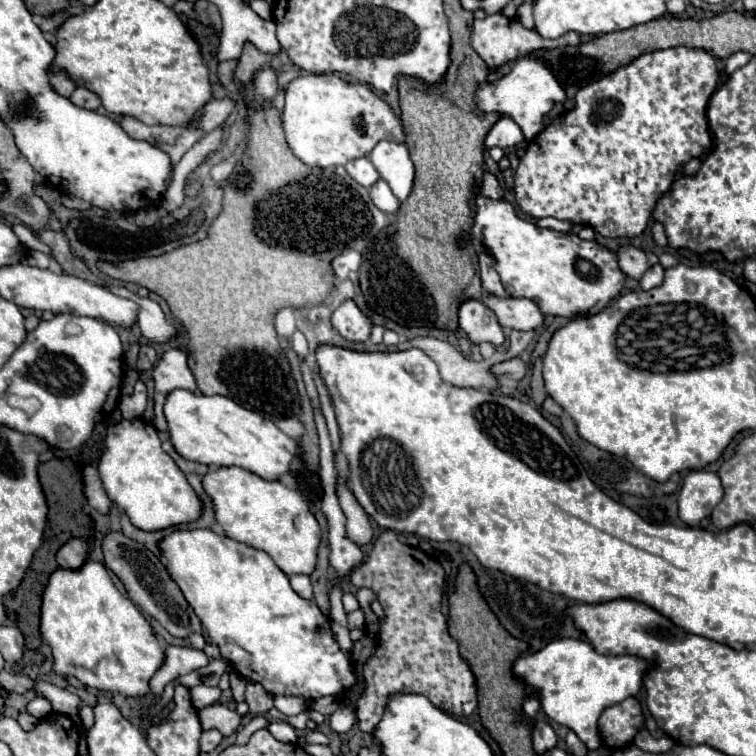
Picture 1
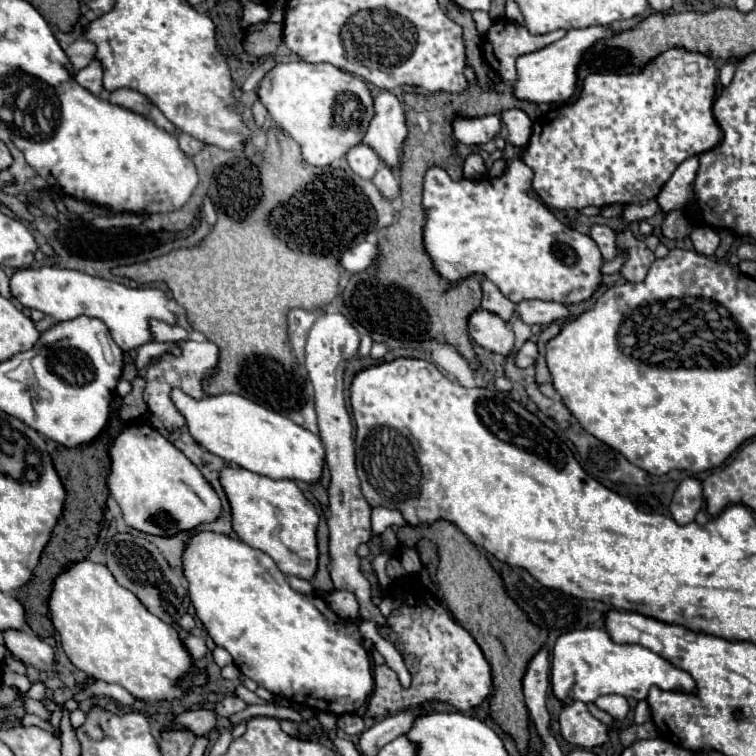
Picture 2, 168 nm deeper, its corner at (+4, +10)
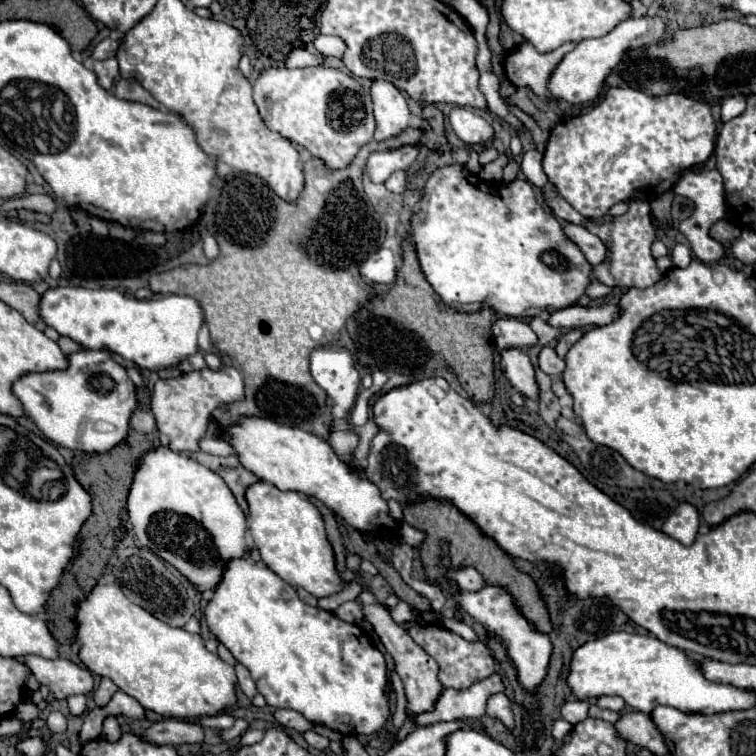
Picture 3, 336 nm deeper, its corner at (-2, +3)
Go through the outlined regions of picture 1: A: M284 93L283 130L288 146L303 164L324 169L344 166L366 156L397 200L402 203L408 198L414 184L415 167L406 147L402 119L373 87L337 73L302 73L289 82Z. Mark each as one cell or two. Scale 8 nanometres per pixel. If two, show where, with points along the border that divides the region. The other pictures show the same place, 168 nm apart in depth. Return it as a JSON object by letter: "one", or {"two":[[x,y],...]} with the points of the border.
{"A":{"two":[[404,143],[380,141],[369,152],[369,156]]}}

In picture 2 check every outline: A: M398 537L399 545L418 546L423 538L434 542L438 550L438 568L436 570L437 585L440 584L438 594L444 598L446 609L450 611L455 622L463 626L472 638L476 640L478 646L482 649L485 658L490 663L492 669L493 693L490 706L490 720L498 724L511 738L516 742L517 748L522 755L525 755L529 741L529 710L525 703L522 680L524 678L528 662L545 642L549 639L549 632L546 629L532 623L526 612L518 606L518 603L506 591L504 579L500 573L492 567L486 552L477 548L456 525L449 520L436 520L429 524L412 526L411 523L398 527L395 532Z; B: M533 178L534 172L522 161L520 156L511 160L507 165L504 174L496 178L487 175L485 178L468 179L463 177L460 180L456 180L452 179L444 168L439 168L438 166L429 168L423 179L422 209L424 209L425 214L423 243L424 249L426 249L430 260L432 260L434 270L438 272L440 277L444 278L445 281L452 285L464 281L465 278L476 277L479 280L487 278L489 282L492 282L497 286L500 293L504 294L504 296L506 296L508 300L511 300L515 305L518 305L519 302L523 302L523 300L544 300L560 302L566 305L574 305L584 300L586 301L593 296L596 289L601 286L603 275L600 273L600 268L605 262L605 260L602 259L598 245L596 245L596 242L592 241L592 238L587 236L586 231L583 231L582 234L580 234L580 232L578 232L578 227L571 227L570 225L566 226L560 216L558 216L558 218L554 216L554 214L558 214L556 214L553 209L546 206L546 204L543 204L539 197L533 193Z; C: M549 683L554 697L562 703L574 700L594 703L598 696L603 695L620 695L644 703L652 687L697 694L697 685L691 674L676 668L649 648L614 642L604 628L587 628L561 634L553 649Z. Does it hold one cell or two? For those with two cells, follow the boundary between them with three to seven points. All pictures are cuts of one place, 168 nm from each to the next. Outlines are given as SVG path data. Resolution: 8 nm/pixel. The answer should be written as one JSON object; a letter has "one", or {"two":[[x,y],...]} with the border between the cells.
{"A":"one","B":"one","C":"one"}

